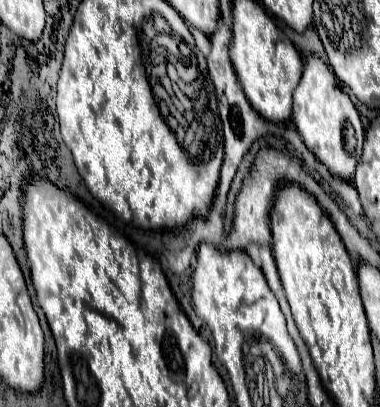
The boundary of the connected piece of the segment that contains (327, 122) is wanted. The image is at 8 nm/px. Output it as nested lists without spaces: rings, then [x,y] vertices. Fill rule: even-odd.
[[[308,55],[304,59],[302,79],[300,79],[300,85],[296,87],[296,91],[293,93],[291,120],[296,125],[302,141],[318,157],[318,161],[328,165],[328,169],[334,175],[344,177],[346,181],[354,177],[358,157],[354,153],[346,151],[342,129],[344,129],[346,121],[352,123],[354,133],[356,133],[356,141],[362,143],[364,141],[364,127],[362,127],[362,121],[360,121],[360,115],[358,115],[354,103],[340,89],[336,75],[332,73],[332,69],[318,55]]]

